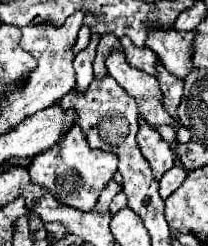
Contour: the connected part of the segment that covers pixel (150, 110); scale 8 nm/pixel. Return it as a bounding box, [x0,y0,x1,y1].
[107,51,189,143]

